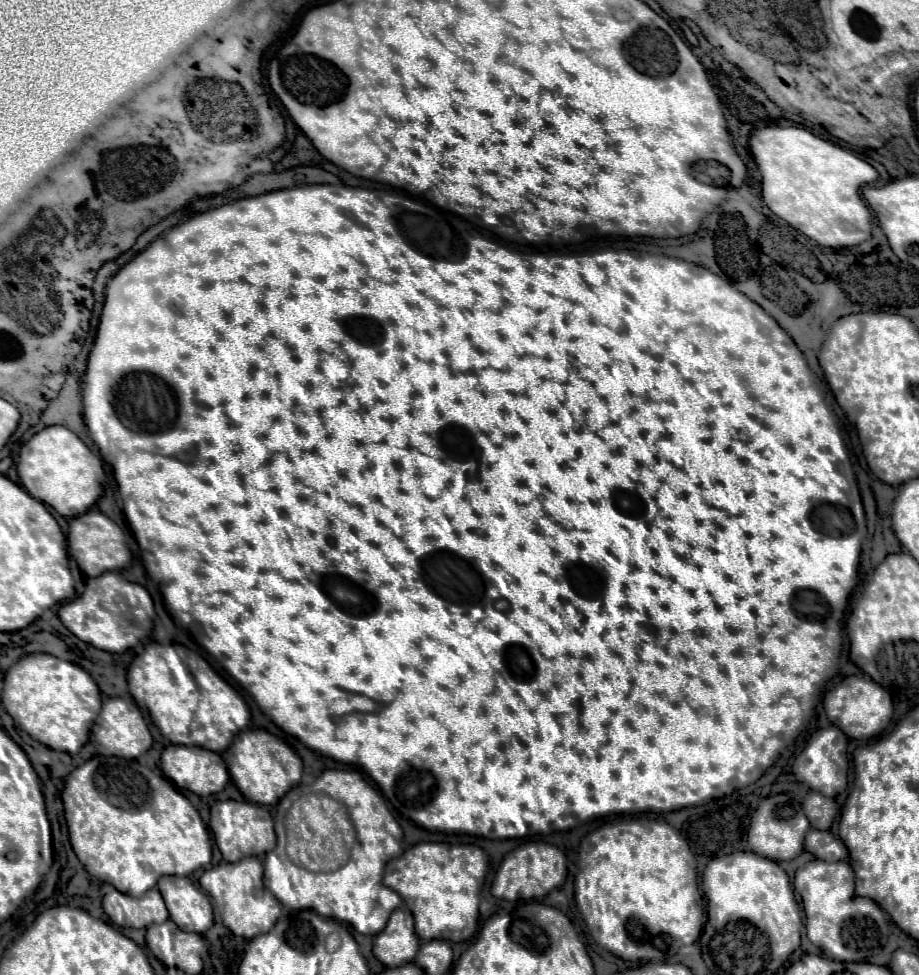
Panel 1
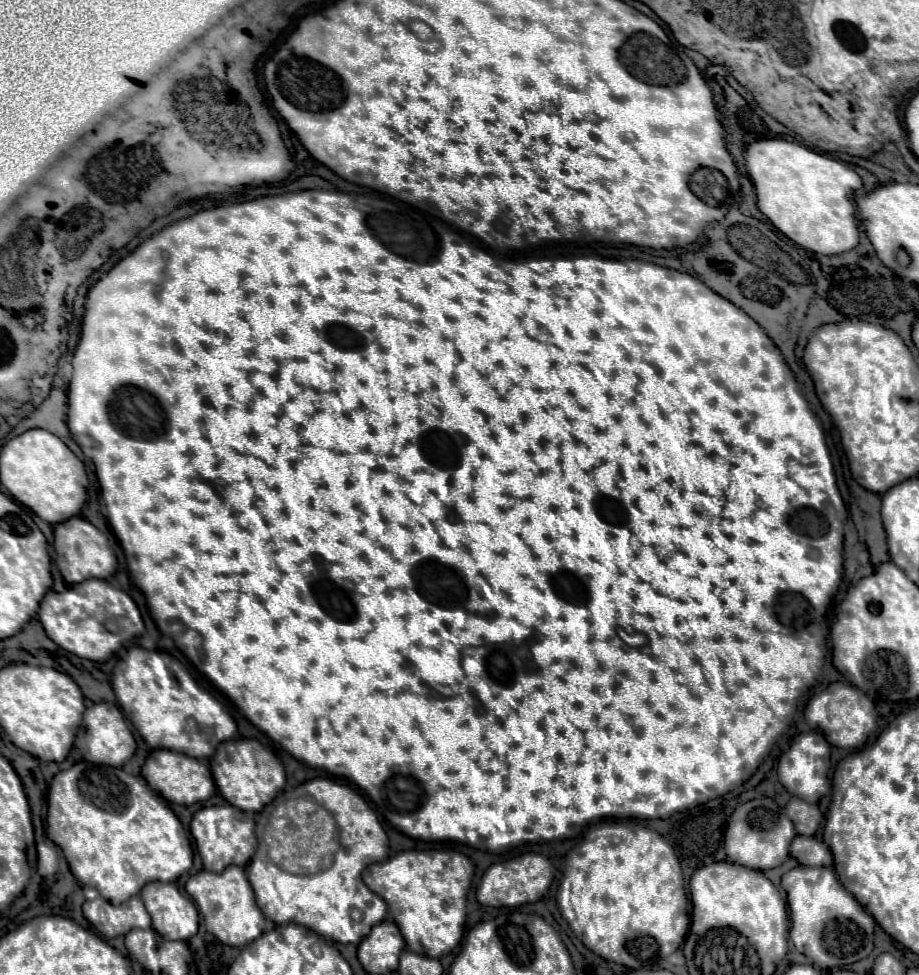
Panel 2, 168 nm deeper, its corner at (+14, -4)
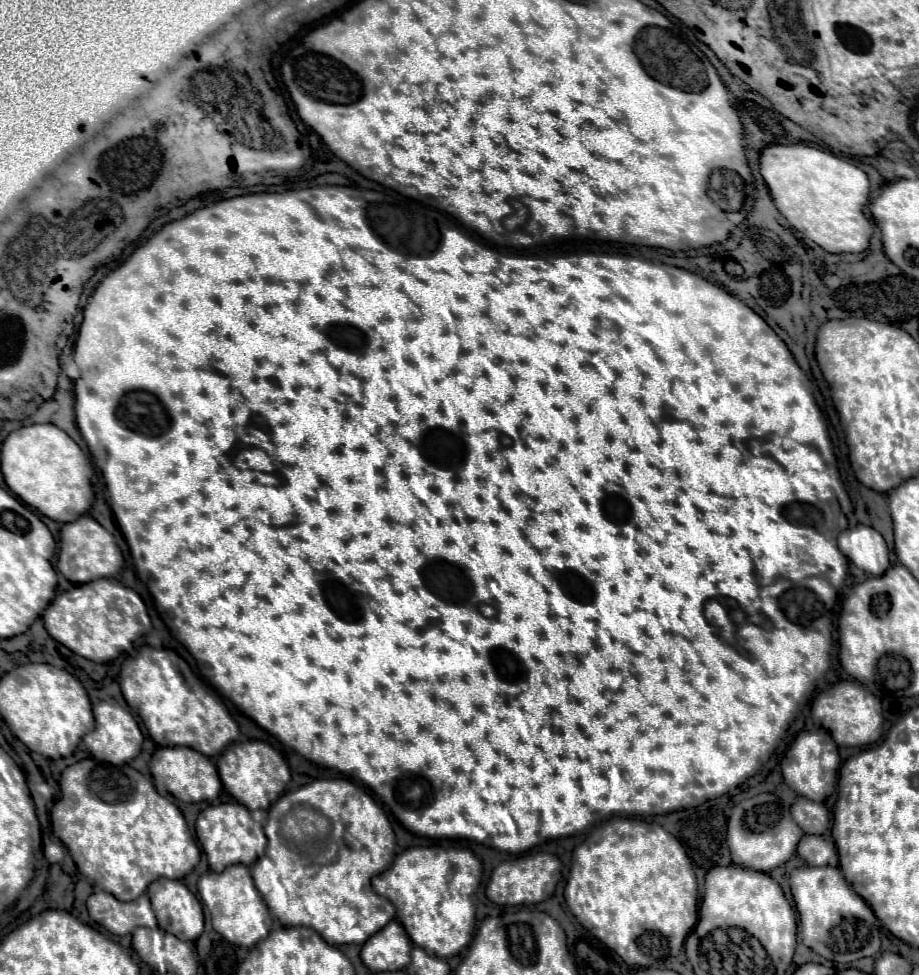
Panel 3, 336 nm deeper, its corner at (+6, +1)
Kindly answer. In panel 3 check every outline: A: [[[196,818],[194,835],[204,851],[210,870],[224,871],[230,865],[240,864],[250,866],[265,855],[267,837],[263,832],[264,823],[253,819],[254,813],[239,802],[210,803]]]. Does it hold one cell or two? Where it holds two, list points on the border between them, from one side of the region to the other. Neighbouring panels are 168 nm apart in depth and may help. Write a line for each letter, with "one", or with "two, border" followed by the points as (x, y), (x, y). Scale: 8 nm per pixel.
A: one

